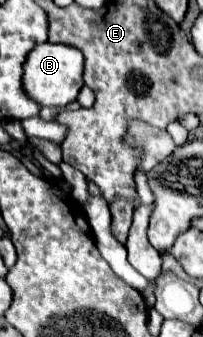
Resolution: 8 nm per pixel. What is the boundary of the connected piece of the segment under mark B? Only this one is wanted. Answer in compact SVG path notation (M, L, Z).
M37 44L23 64L23 86L31 100L39 106L65 106L73 102L83 88L83 54L67 44Z

